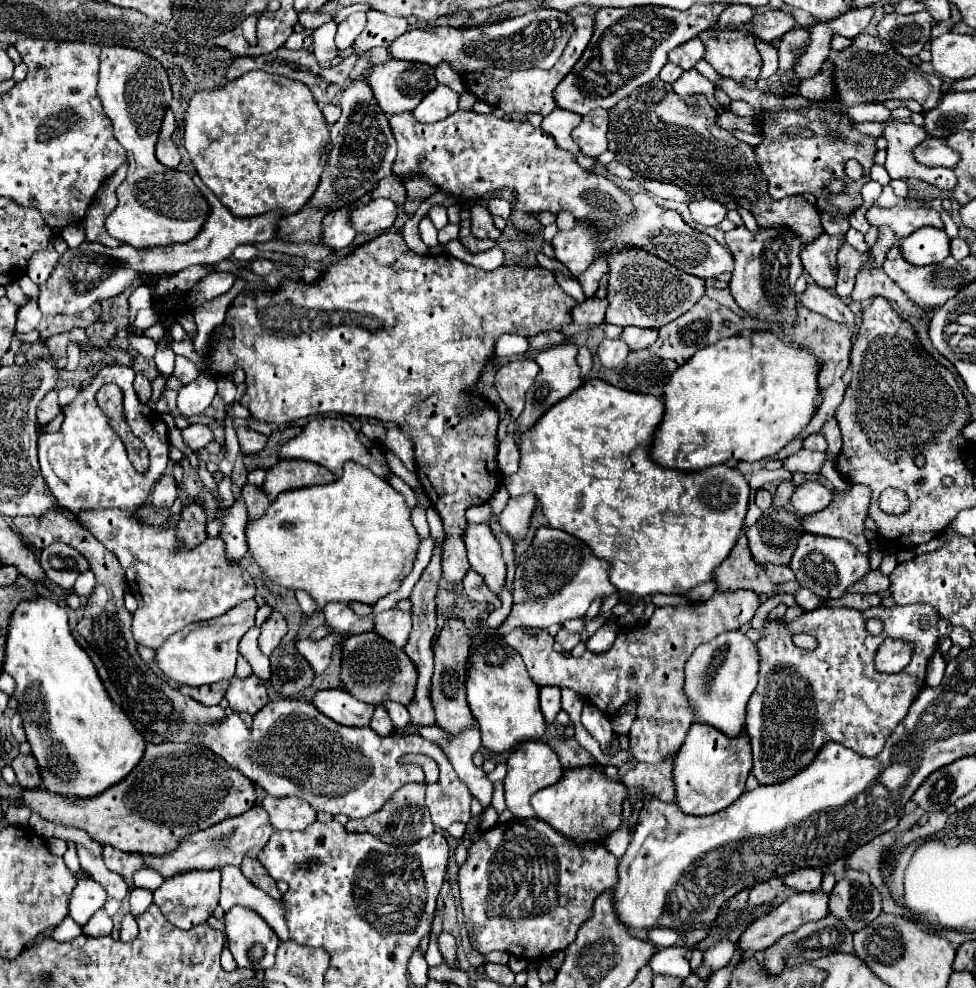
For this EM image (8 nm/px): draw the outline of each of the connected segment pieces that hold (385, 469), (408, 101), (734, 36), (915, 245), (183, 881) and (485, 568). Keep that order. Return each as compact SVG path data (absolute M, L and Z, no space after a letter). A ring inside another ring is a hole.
M313 417L305 425L305 429L301 431L301 435L297 435L295 439L287 441L281 447L279 457L281 459L285 459L285 457L297 457L297 459L307 459L307 461L319 463L319 465L327 467L329 471L333 471L335 477L341 477L337 473L341 473L345 461L355 461L355 463L367 467L369 471L373 471L377 477L383 477L383 479L391 479L391 475L393 475L391 469L389 469L389 465L387 465L387 457L385 457L383 445L375 443L375 441L367 439L363 433L355 431L349 425L349 421L345 421L343 417Z
M389 59L381 65L375 65L367 71L365 81L369 81L369 87L373 89L373 97L381 111L385 115L395 115L395 113L405 113L413 111L421 99L437 87L433 67L421 65L421 63L409 63L409 61L399 61L399 59Z
M703 31L699 33L699 39L705 43L705 61L713 65L713 69L733 79L735 83L741 81L759 81L761 73L761 55L757 53L757 47L753 45L753 37L745 31Z
M923 227L911 233L911 237L901 239L899 249L911 265L935 265L949 255L949 237L941 229Z
M219 869L213 871L187 871L187 873L179 873L173 875L169 879L163 881L163 885L155 891L155 905L161 909L161 913L165 913L165 917L181 927L181 929L191 929L199 923L205 923L213 909L219 905L219 881L221 873Z
M467 523L463 541L471 567L485 579L489 589L499 595L505 583L507 569L501 557L501 547L493 537L491 527L487 523Z

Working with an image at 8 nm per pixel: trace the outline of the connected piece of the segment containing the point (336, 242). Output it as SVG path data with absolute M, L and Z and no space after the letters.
M341 209L341 213L329 213L323 219L323 245L339 251L353 243L357 231L349 225L349 213L353 213L353 209Z

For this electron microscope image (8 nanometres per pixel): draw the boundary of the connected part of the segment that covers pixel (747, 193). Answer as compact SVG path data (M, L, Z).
M657 77L609 109L609 151L643 179L673 183L697 199L717 199L749 209L759 227L789 227L803 243L821 235L817 209L797 195L778 201L771 199L769 183L757 165L753 147L733 137L729 129L721 129L717 117L715 107L705 95L683 99Z

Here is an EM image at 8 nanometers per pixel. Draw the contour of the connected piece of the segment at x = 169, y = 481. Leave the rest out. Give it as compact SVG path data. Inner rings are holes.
M163 475L155 483L155 489L151 493L151 507L155 511L163 511L163 509L169 509L175 499L177 499L177 483L173 477Z

